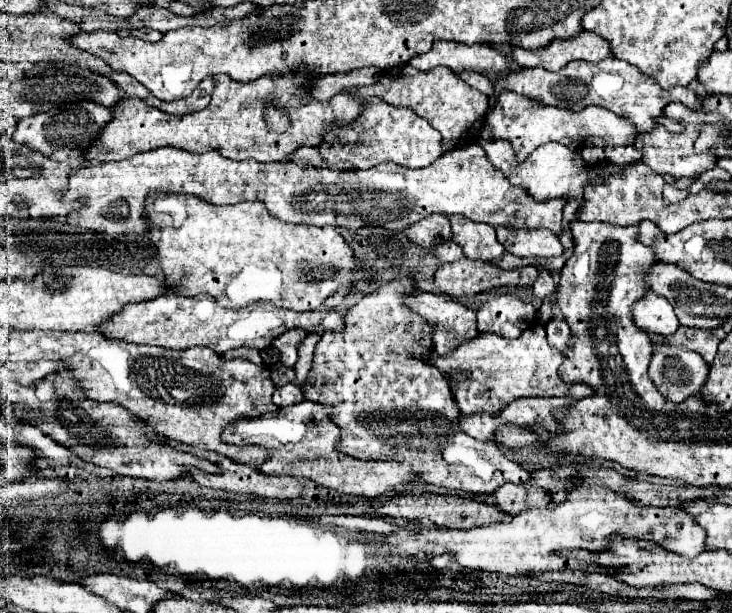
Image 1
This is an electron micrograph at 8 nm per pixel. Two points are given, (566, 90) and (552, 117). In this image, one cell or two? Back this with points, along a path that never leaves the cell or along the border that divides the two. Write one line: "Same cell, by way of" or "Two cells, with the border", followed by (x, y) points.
Two cells, with the border (542, 104), (572, 112), (583, 111), (583, 109), (590, 106), (599, 106), (612, 111), (615, 115)

